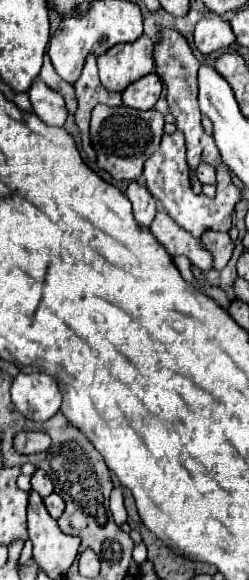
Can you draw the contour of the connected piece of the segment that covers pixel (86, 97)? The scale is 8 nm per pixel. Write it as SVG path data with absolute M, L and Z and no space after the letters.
M90 53L86 57L84 71L82 71L80 79L74 83L74 89L76 89L76 99L78 99L78 111L74 113L74 119L76 119L76 125L78 125L80 133L82 133L82 149L94 161L94 149L90 145L90 135L88 135L90 113L92 113L94 105L98 105L98 103L106 103L110 107L122 105L120 93L112 93L112 91L106 91L102 87L100 79L98 79L94 53Z

